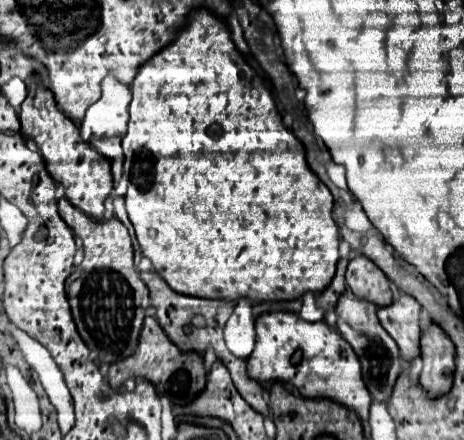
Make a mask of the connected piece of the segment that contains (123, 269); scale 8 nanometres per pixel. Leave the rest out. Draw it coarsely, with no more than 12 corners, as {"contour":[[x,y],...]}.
{"contour":[[59,200],[67,298],[91,358],[131,356],[149,292],[127,228]]}

